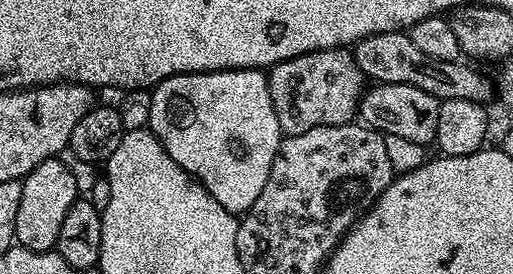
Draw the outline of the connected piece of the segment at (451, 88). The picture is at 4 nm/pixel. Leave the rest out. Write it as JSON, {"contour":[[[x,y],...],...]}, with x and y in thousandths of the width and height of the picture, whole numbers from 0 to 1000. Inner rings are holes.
{"contour":[[[786,109],[715,128],[692,161],[690,197],[712,292],[733,310],[807,310],[807,325],[823,325],[823,339],[860,369],[891,358],[942,383],[959,347],[957,310],[924,248],[910,245],[920,237],[904,223],[846,223],[846,208],[821,193]]]}

